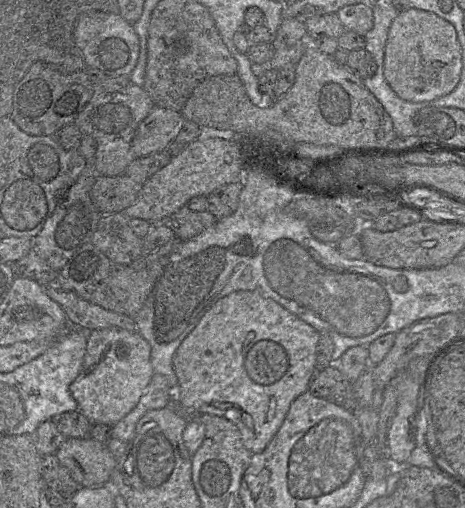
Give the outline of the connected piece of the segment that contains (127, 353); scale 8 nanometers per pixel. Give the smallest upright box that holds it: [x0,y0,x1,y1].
[69,328,152,426]

